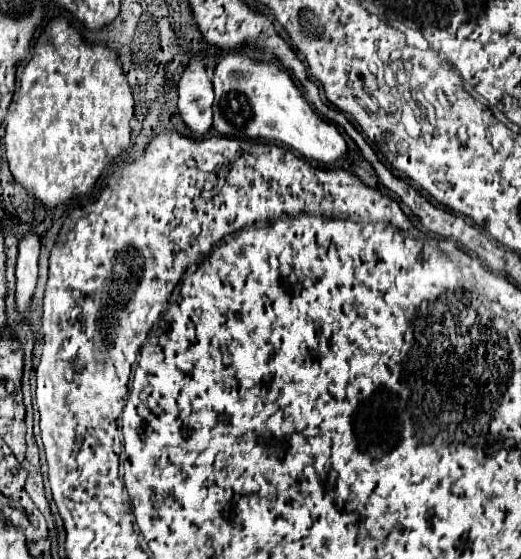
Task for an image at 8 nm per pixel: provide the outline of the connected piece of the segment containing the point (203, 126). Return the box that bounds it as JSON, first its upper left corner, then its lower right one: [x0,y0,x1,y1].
[178,60,214,138]

